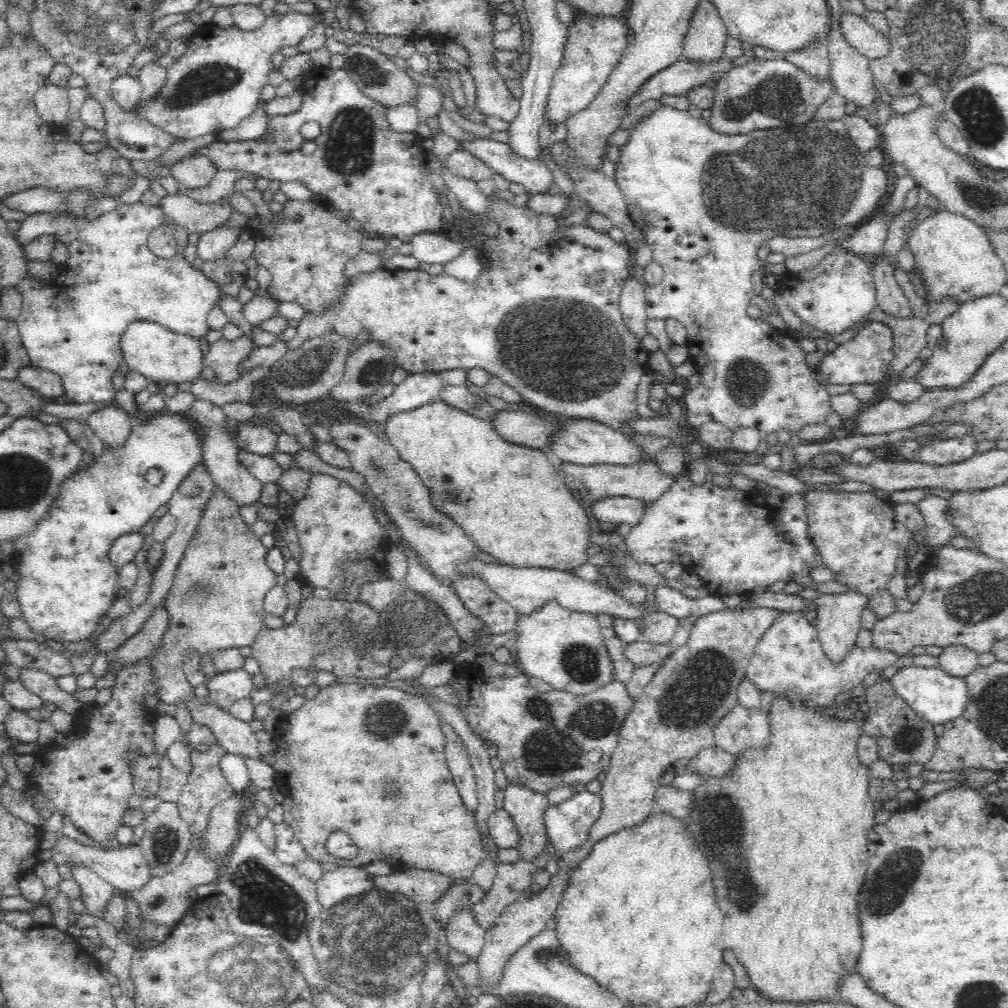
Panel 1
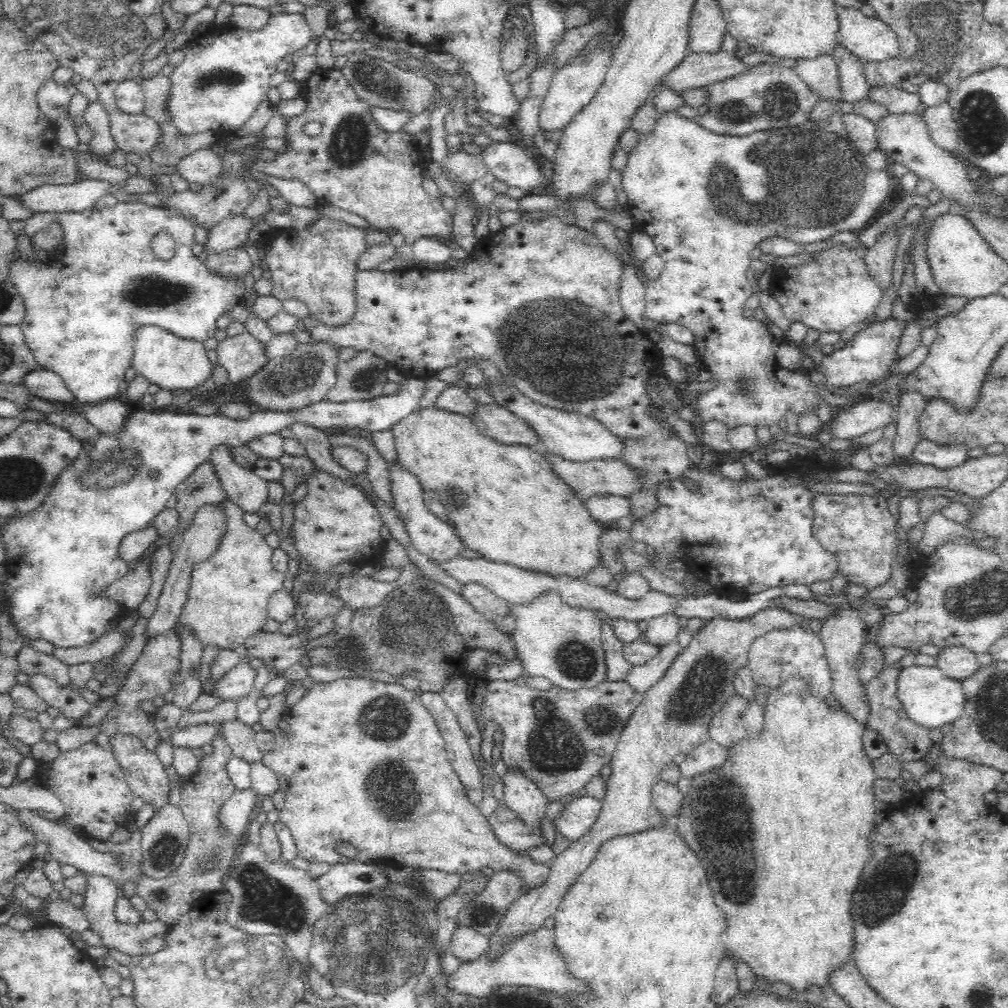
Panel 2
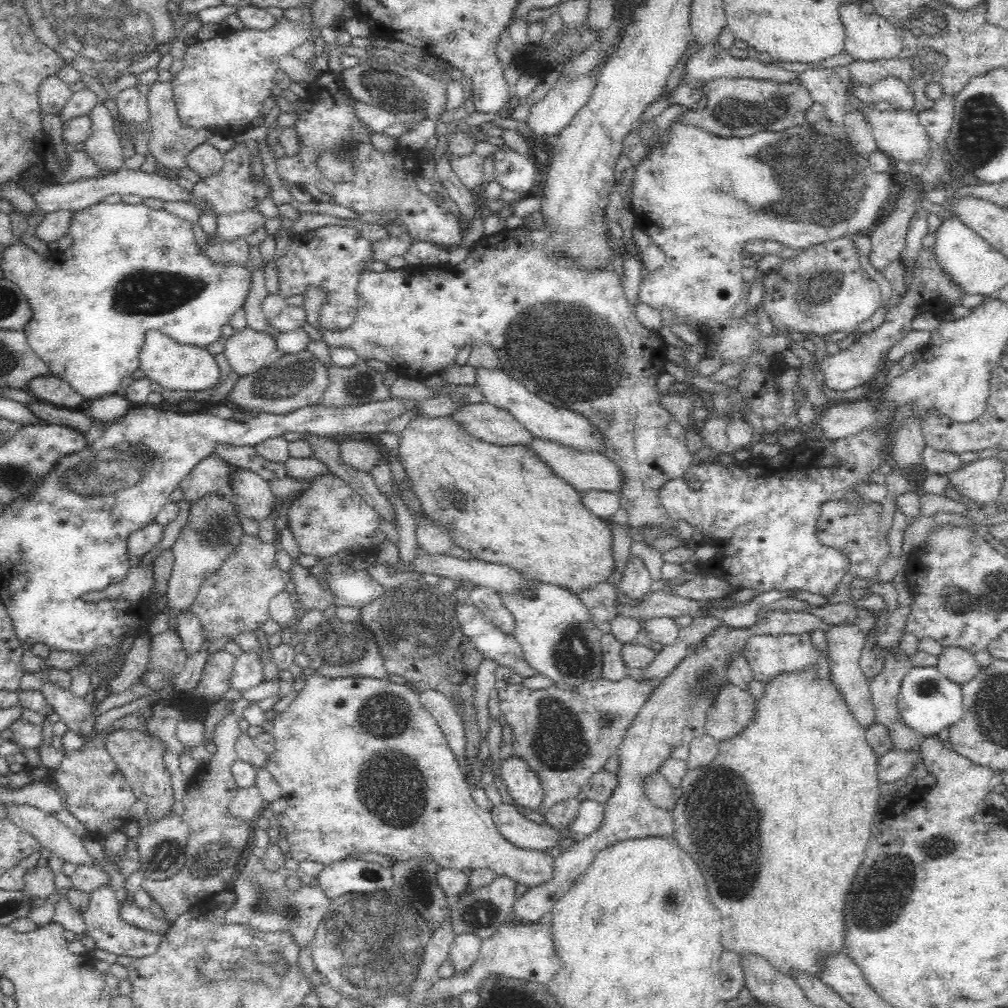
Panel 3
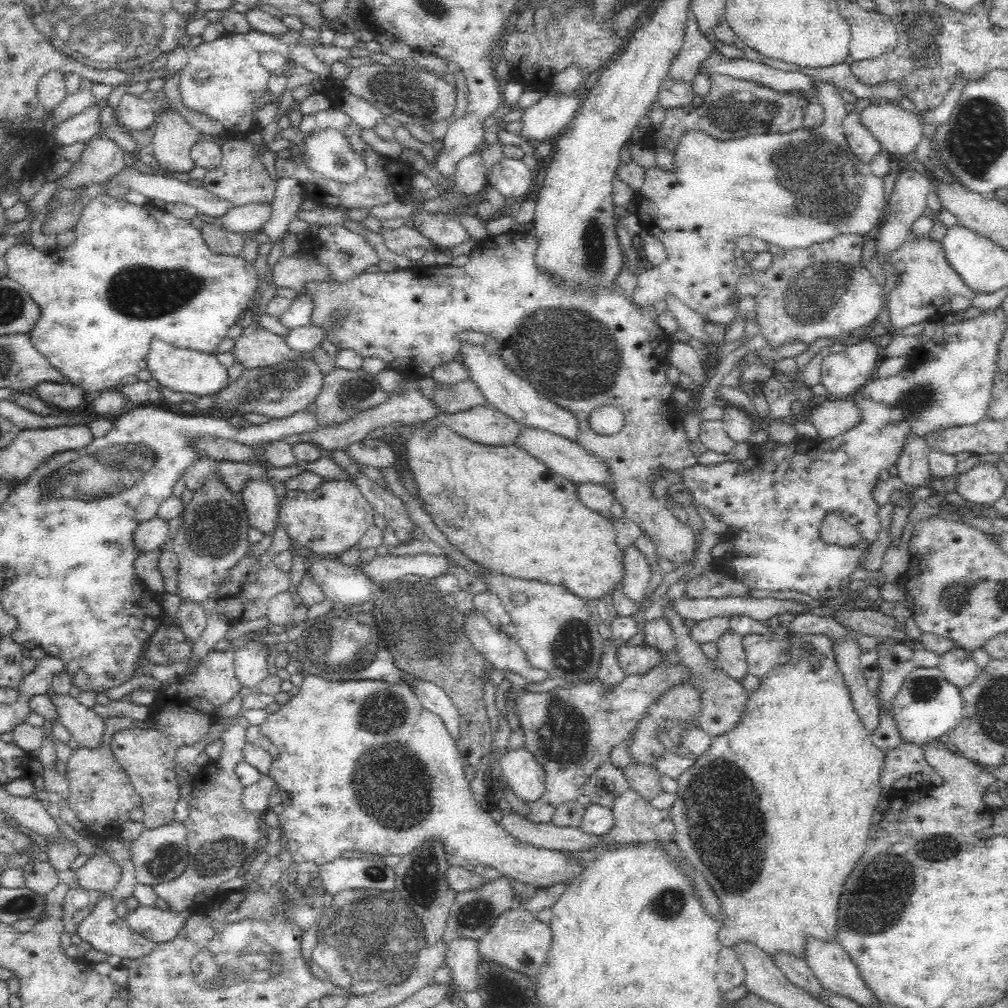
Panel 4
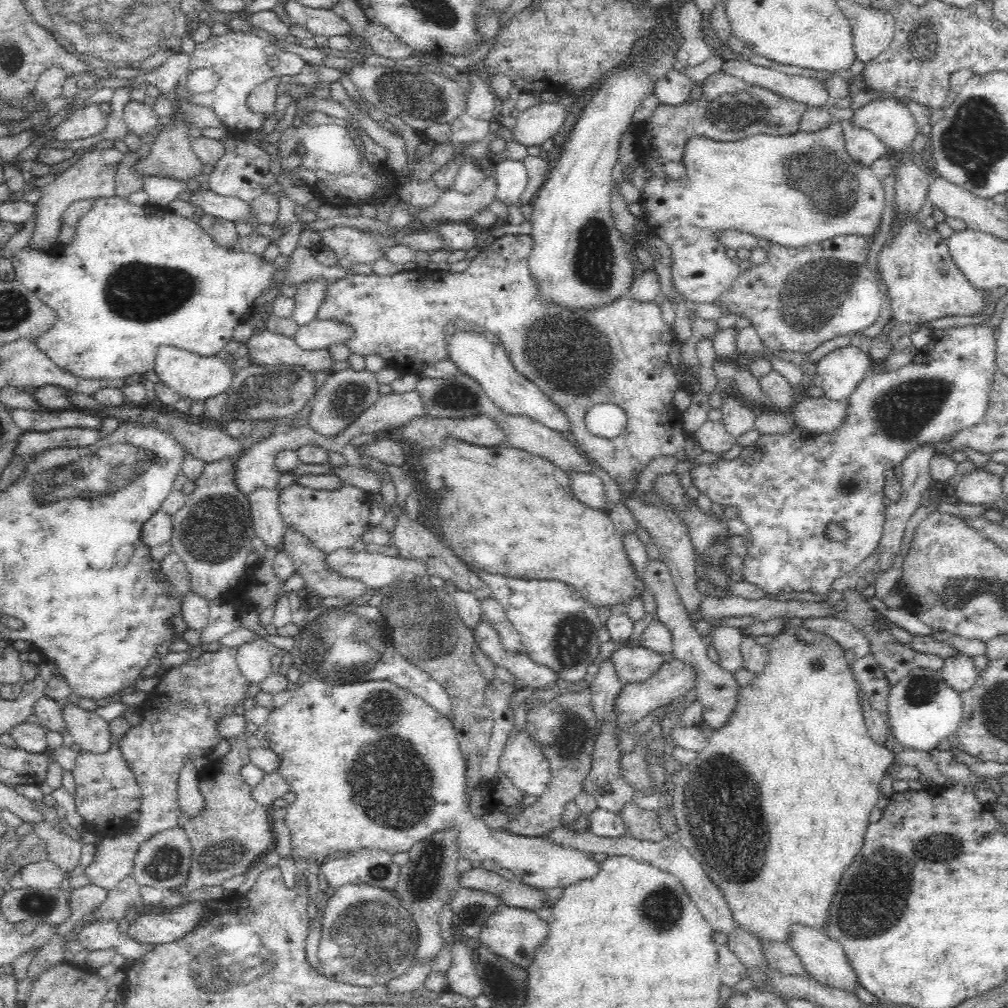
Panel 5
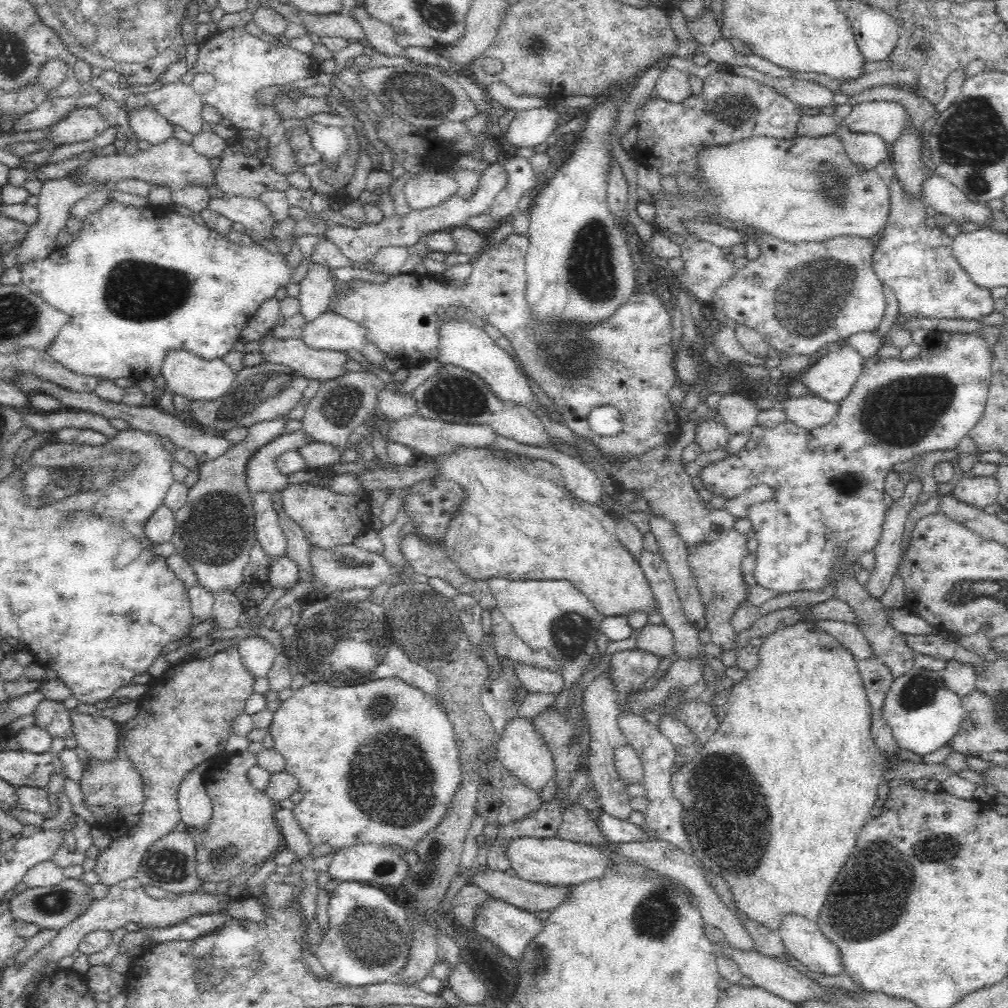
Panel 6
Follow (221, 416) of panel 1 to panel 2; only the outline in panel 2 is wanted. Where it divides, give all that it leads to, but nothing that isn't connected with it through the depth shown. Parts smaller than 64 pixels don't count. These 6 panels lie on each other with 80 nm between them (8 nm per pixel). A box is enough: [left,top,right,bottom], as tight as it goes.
[208,445,267,513]

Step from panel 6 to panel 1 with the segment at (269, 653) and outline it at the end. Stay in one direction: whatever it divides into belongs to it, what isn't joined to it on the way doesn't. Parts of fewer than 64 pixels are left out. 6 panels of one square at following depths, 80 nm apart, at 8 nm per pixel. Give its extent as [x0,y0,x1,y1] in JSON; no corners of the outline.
[205,667,252,709]

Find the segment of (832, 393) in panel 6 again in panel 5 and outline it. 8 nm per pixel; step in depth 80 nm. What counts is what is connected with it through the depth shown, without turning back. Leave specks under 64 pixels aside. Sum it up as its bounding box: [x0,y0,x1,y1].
[814,345,872,401]

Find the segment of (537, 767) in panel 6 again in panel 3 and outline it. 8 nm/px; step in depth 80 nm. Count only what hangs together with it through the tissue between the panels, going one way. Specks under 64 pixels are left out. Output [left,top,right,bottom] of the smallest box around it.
[500,757,543,812]

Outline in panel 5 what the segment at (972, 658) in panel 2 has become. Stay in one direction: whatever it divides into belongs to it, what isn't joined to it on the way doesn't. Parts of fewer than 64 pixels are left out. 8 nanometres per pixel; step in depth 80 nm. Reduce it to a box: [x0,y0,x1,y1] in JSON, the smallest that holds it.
[940,652,979,693]

